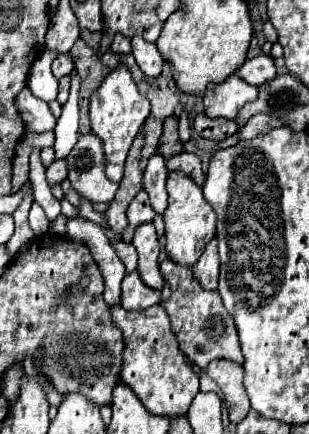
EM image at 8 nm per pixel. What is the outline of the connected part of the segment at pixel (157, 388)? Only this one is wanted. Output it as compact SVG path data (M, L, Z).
M155 304L147 310L137 310L137 312L129 312L123 310L121 306L113 306L111 314L125 336L121 382L127 384L137 394L137 398L151 414L161 414L171 418L187 414L193 396L199 392L199 378L185 362L185 354L179 350L175 334L171 332L169 316L163 310L163 306Z

